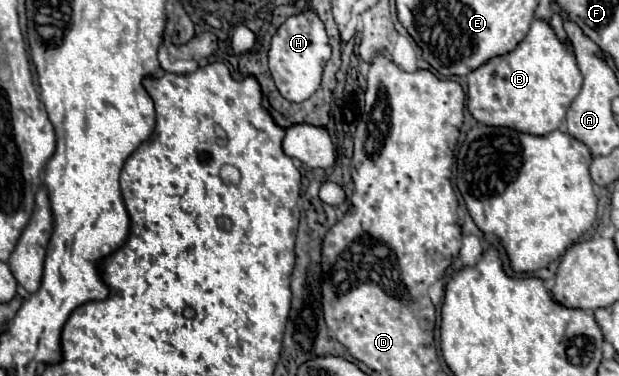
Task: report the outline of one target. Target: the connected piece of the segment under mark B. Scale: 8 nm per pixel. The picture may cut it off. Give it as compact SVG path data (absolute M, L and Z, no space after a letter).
M533 20L523 42L509 54L497 56L467 76L467 110L485 126L509 126L523 134L551 134L561 126L565 114L581 90L581 72L575 54L561 44L551 26Z

